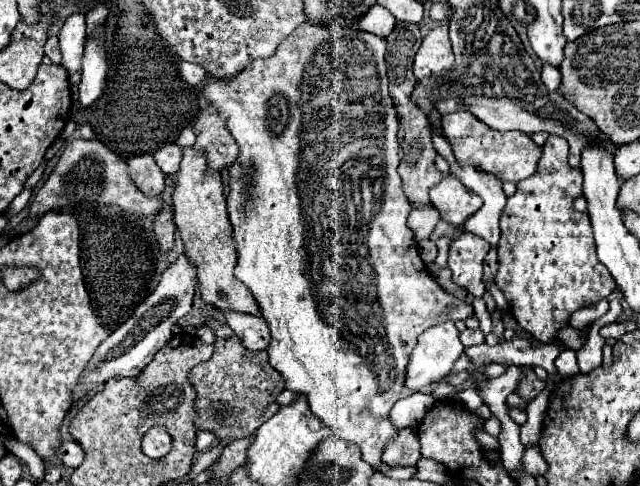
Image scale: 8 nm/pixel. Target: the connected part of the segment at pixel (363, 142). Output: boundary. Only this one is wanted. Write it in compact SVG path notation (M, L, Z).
M305 22L305 24L297 26L297 28L295 28L295 30L293 30L293 32L277 46L277 50L275 50L273 56L269 56L269 58L259 58L257 62L253 62L253 66L249 66L249 70L243 70L243 72L237 74L231 82L229 82L229 80L217 80L217 82L211 80L211 82L205 86L205 98L207 98L207 100L209 100L209 102L211 102L211 104L227 118L227 128L229 128L231 136L235 138L235 142L239 144L239 150L241 150L237 162L233 162L233 166L229 168L229 186L231 186L231 192L229 192L229 196L227 196L229 220L231 220L231 224L233 224L233 228L235 228L235 240L237 240L237 250L239 250L239 262L237 262L237 268L235 268L235 276L237 276L237 278L253 292L253 296L255 296L255 300L257 300L257 304L259 304L259 308L261 308L261 312L263 312L263 318L265 318L265 322L269 324L269 330L271 330L271 344L269 344L269 348L267 348L269 364L271 364L275 370L281 372L281 376L283 376L283 380L285 380L285 388L287 388L287 390L293 390L293 392L297 392L297 394L305 394L305 396L309 398L309 408L311 408L311 412L313 412L317 418L321 418L321 420L331 428L333 434L337 434L339 438L343 438L343 440L347 440L347 442L357 444L357 446L361 448L363 460L365 460L367 464L371 464L371 466L383 466L383 462L381 462L381 452L383 452L383 448L385 448L385 442L397 434L395 426L389 422L389 412L391 412L393 404L395 404L397 400L401 400L401 398L413 394L411 390L407 390L407 388L403 386L403 382L405 382L405 366L407 366L407 362L409 362L411 350L413 350L415 344L417 344L419 334L423 334L429 326L435 326L437 322L441 322L441 318L449 318L449 320L465 320L465 318L469 318L469 316L473 314L473 308L471 308L469 302L465 302L465 300L461 300L461 298L455 298L455 296L447 294L447 292L431 278L431 274L425 270L423 260L419 258L419 250L417 250L413 232L407 228L407 218L409 218L411 206L409 206L409 202L407 202L407 198L405 198L405 194L403 194L403 190L401 190L401 178L399 178L399 174L397 174L397 166L399 166L399 156L397 156L397 152L399 152L397 128L399 128L399 124L397 124L397 118L395 118L393 100L391 100L391 96L389 96L389 92L387 92L385 46L387 46L387 44L385 44L385 38L377 38L375 34L369 34L369 32L361 32L361 30L343 30L343 28L335 26L335 24L333 24L333 26L313 26L313 24L307 24L307 22Z

